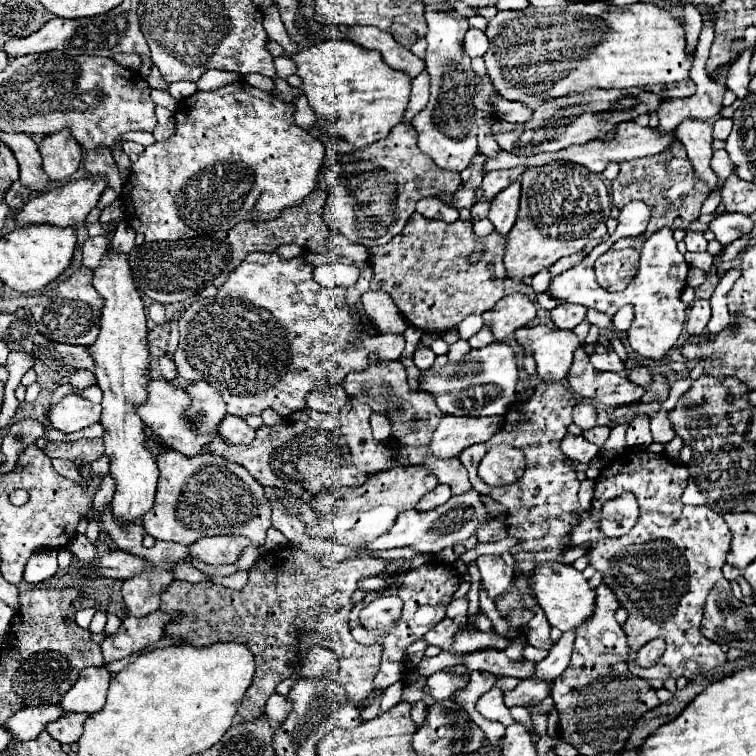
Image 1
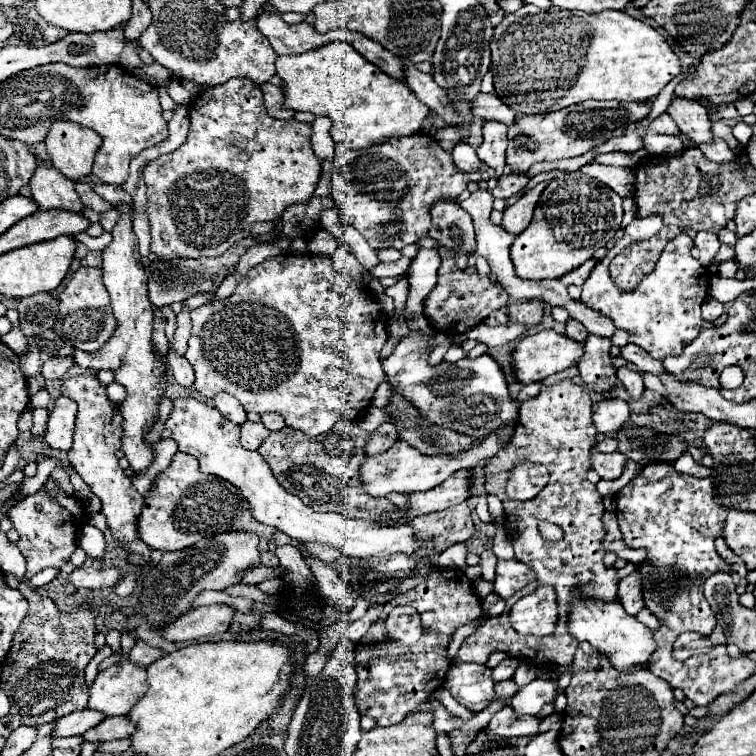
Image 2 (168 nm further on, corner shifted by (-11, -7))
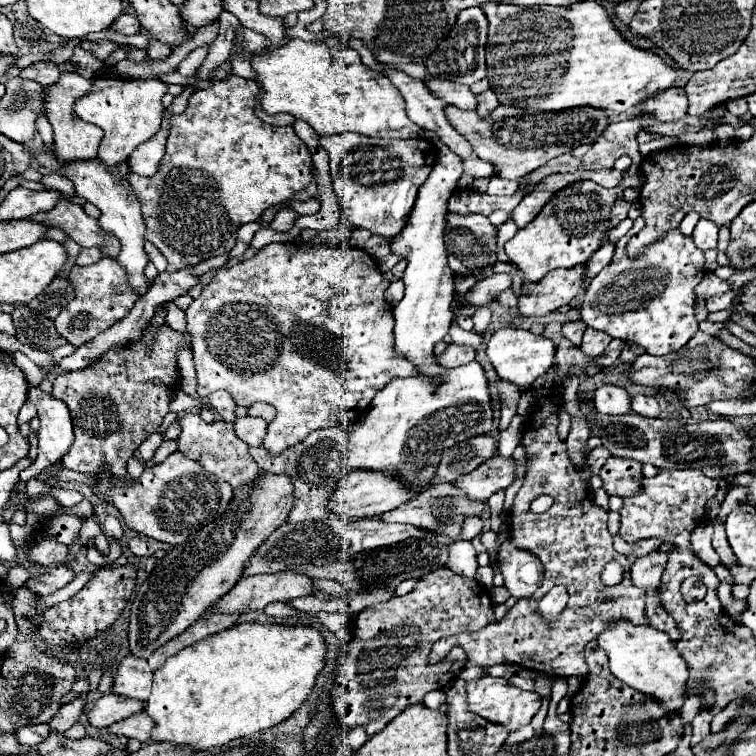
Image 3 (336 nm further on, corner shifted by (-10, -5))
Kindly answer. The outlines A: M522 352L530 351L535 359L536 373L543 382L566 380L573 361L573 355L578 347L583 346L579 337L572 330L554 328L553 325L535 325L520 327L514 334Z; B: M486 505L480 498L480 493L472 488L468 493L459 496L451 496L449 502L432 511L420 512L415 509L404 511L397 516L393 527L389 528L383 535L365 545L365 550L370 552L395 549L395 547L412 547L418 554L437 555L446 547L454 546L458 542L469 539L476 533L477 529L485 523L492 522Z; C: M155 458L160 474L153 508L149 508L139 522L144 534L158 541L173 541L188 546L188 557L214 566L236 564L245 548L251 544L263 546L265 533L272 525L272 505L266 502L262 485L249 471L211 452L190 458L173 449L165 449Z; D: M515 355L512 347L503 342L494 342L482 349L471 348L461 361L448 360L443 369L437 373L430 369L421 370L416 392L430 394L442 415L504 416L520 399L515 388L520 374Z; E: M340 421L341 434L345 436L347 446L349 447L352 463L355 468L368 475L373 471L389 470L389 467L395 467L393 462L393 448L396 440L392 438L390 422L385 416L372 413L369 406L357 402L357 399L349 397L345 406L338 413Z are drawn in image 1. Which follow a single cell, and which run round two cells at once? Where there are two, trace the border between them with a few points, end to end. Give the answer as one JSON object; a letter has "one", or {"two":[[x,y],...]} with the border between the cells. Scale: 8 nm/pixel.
{"A":"one","B":"one","C":{"two":[[252,543],[246,536],[240,534],[224,534],[203,536],[187,545]]},"D":"one","E":{"two":[[372,413],[369,419],[372,436],[378,442],[392,439]]}}

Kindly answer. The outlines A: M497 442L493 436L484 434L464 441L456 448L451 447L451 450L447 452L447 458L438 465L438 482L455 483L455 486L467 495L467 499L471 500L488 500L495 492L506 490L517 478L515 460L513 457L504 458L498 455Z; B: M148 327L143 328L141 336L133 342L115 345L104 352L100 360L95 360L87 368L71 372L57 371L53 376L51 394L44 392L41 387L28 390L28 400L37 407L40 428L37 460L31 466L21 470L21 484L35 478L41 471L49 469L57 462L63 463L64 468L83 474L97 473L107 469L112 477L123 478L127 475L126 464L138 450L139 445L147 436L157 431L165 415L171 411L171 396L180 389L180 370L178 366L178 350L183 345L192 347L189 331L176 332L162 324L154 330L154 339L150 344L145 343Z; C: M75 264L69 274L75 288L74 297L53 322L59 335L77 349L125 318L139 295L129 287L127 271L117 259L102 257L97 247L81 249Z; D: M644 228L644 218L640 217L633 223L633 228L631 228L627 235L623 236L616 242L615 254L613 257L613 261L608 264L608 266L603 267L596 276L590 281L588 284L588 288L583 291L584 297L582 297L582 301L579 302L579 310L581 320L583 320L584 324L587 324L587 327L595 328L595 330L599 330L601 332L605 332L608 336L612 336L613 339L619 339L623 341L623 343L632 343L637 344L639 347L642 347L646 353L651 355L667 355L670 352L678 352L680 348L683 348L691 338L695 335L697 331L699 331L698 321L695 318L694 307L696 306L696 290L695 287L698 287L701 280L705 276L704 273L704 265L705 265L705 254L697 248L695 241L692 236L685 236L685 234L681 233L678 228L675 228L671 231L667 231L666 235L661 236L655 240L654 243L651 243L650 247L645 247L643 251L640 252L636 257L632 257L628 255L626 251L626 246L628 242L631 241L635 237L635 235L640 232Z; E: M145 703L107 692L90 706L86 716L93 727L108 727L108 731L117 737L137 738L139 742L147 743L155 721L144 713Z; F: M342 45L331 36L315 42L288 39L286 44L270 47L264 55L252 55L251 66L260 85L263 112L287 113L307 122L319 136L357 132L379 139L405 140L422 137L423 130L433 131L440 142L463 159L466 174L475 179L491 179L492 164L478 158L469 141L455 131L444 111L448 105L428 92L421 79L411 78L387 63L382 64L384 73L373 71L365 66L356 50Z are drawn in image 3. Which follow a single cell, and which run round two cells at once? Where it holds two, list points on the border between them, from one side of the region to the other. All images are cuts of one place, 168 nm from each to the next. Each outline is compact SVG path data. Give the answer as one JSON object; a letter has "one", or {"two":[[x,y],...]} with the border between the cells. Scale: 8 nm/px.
{"A":{"two":[[497,455],[484,460],[474,469],[461,475],[453,482]]},"B":{"two":[[49,394],[61,401],[66,407],[72,425],[73,440],[60,458],[60,461]]},"C":{"two":[[102,257],[89,265],[75,265]]},"D":"one","E":{"two":[[143,713],[134,713],[107,726]]},"F":{"two":[[384,71],[385,76],[402,96],[406,114],[423,129]]}}

